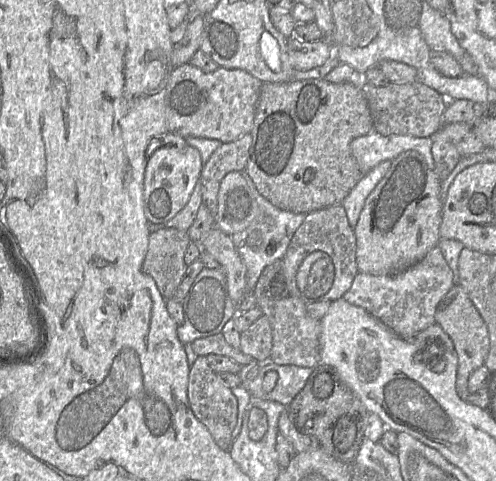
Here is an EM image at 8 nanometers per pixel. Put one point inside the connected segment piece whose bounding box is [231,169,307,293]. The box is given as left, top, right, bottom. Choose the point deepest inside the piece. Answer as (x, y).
(266, 239)

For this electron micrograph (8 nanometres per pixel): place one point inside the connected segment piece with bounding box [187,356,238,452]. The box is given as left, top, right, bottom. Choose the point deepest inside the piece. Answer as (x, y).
(213, 404)

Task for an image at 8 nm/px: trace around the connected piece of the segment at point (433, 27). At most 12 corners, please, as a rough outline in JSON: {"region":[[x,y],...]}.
{"region":[[422,1],[418,27],[431,50],[478,75],[446,14]]}

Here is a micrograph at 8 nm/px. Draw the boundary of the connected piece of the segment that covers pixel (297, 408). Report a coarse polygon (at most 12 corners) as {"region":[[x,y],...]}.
{"region":[[333,367],[287,406],[298,431],[355,463],[369,412]]}

